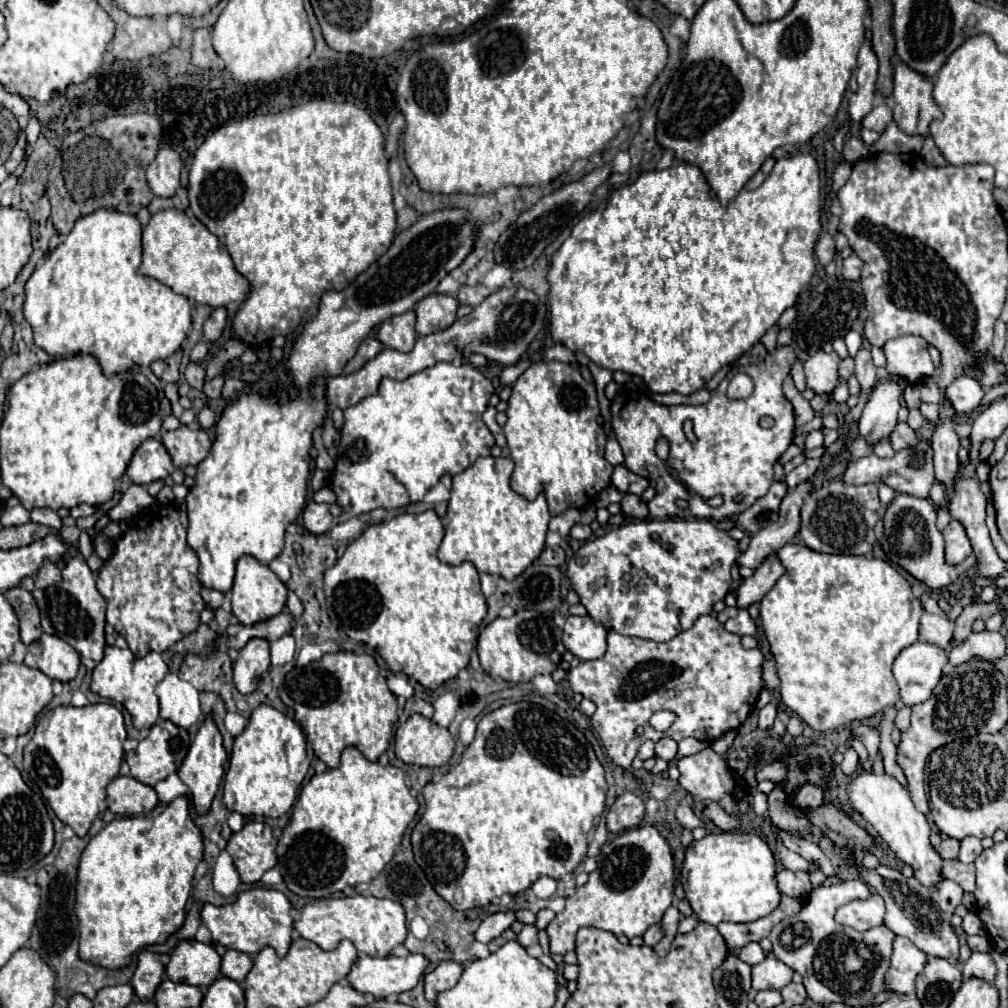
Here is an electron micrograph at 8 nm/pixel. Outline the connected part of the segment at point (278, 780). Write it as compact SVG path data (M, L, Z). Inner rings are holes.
M261 704L253 710L247 728L235 738L229 770L223 784L223 802L227 810L243 816L283 816L297 800L299 786L310 767L306 739L301 726L275 710Z

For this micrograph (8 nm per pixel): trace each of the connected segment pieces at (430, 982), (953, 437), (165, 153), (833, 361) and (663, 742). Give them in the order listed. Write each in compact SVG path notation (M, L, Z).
M441 960L437 964L437 968L429 974L425 974L425 998L435 1004L435 998L439 992L449 990L457 984L459 976L463 972L463 964L455 962L455 960Z
M945 402L941 406L939 426L931 438L931 446L935 458L935 480L947 488L953 486L959 472L959 460L957 460L959 436L955 434L953 424L955 424L955 410Z
M165 146L159 150L153 164L147 168L147 182L155 196L169 198L175 194L175 190L179 188L181 166L183 162L173 148Z
M819 350L805 362L805 378L807 378L807 388L815 390L815 394L831 394L837 386L837 366L839 366L839 356L835 352L823 352Z
M661 738L657 744L655 744L655 756L665 760L665 762L673 762L677 754L677 742L671 740L671 738Z

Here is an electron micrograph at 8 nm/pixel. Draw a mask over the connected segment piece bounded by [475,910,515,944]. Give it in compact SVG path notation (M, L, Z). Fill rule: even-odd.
M513 910L489 914L489 916L481 922L481 926L477 928L475 940L487 944L487 942L491 942L493 938L497 938L499 934L503 934L513 922L515 922L515 912L513 912Z

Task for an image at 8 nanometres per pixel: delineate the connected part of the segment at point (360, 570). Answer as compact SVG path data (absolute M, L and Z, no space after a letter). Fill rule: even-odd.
M427 510L427 512L421 512L421 514L401 514L401 516L395 516L395 518L387 520L387 522L371 524L357 540L353 540L347 546L345 554L337 560L337 564L325 572L325 596L327 596L327 612L329 612L331 622L343 634L347 634L351 640L365 642L367 646L371 646L387 662L391 672L401 672L401 674L413 676L423 688L429 688L429 690L439 688L443 682L455 678L461 668L467 668L471 650L477 644L479 624L481 624L481 620L487 614L487 604L485 604L485 596L483 596L481 586L479 586L479 572L477 572L477 568L473 566L473 562L463 562L459 566L449 566L449 564L439 562L437 548L439 548L441 540L443 540L443 524L441 524L439 516L435 514L435 510Z

